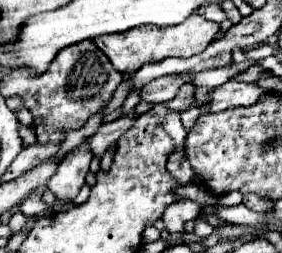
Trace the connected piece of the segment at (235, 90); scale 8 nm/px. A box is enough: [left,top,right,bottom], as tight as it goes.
[206,81,266,113]

